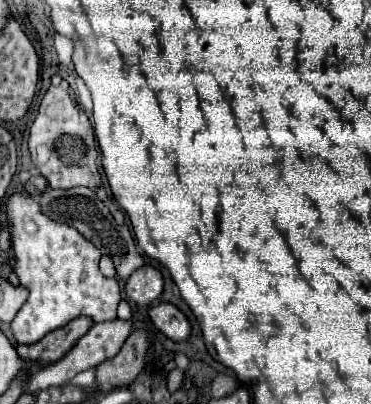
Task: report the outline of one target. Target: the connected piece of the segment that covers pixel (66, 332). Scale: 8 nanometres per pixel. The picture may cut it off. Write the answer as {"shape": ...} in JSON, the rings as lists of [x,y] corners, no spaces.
{"shape":[[[75,319],[67,327],[59,331],[51,331],[49,335],[43,337],[43,341],[35,345],[17,345],[19,357],[29,359],[29,361],[41,361],[41,363],[51,363],[55,359],[61,359],[77,339],[81,339],[93,323],[89,319]]]}

